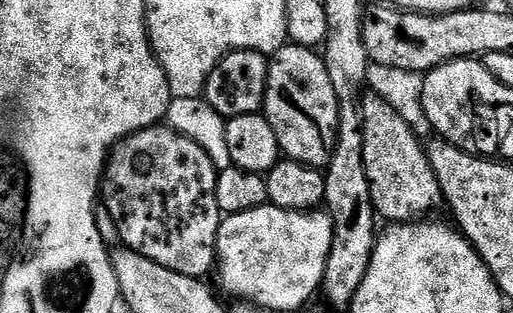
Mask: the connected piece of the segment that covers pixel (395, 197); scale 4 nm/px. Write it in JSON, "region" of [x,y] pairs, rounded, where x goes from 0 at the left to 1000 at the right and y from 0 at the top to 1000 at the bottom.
{"region":[[[725,304],[723,319],[706,323],[706,537],[719,581],[721,645],[729,681],[756,712],[799,712],[865,642],[842,521],[827,479],[823,450],[801,419],[766,345],[741,307]]]}

